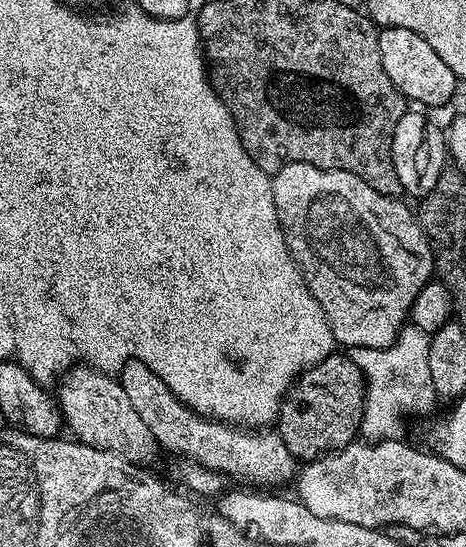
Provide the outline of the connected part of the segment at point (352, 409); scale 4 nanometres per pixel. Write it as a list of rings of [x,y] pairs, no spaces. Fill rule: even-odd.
[[[341,352],[329,353],[323,361],[306,370],[294,382],[278,410],[276,432],[299,462],[317,461],[345,449],[359,436],[366,410],[366,377],[353,356],[345,357]]]

